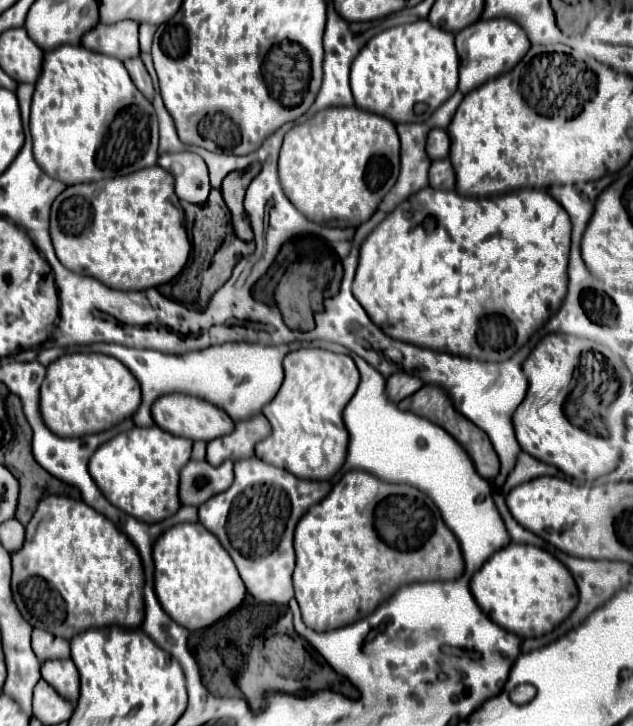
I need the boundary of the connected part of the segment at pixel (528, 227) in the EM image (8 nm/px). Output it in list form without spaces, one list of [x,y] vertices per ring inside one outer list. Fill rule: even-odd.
[[[425,187],[417,193],[417,201],[423,205],[417,215],[411,211],[409,199],[403,201],[393,213],[389,213],[363,241],[361,255],[359,255],[359,267],[357,267],[357,279],[353,281],[353,293],[357,291],[357,301],[367,311],[367,315],[373,319],[385,335],[407,341],[419,347],[427,347],[441,353],[451,355],[463,355],[471,359],[481,361],[505,361],[515,351],[519,351],[533,331],[537,331],[555,311],[559,311],[565,295],[565,281],[567,281],[567,259],[569,259],[569,243],[571,243],[571,223],[565,209],[547,193],[539,189],[519,189],[513,193],[493,195],[493,197],[463,197],[457,191],[435,191],[431,187]]]

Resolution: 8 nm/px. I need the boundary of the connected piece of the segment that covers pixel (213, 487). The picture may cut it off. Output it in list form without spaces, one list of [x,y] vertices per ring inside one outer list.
[[[191,459],[181,469],[179,479],[179,501],[181,505],[199,507],[213,495],[225,491],[233,483],[233,461],[225,461],[219,467],[207,461]]]

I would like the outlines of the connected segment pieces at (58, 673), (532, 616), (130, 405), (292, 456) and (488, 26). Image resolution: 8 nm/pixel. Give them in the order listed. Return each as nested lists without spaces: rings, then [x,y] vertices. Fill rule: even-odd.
[[[47,659],[41,663],[41,677],[71,703],[79,697],[79,673],[71,659]]]
[[[509,543],[495,551],[473,575],[471,591],[479,607],[519,637],[541,637],[557,627],[577,605],[577,585],[565,565],[535,545]]]
[[[67,353],[47,367],[39,393],[43,423],[59,437],[83,437],[105,431],[131,417],[141,403],[141,389],[133,373],[119,359],[101,353]]]
[[[297,349],[285,355],[285,381],[263,415],[271,423],[271,435],[255,445],[255,455],[295,477],[329,479],[345,461],[347,429],[343,409],[359,385],[359,371],[349,355],[325,349]]]
[[[497,17],[497,19],[477,21],[461,29],[455,35],[455,47],[459,53],[459,91],[469,93],[471,89],[499,77],[501,73],[511,71],[529,49],[529,39],[515,21],[507,17]]]

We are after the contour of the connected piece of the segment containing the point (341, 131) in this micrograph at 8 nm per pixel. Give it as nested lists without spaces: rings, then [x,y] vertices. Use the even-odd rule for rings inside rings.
[[[327,107],[309,121],[295,125],[283,141],[279,155],[279,179],[285,195],[299,211],[315,223],[327,227],[357,227],[367,221],[385,193],[399,177],[399,135],[395,123],[383,115],[369,113],[359,107]]]

